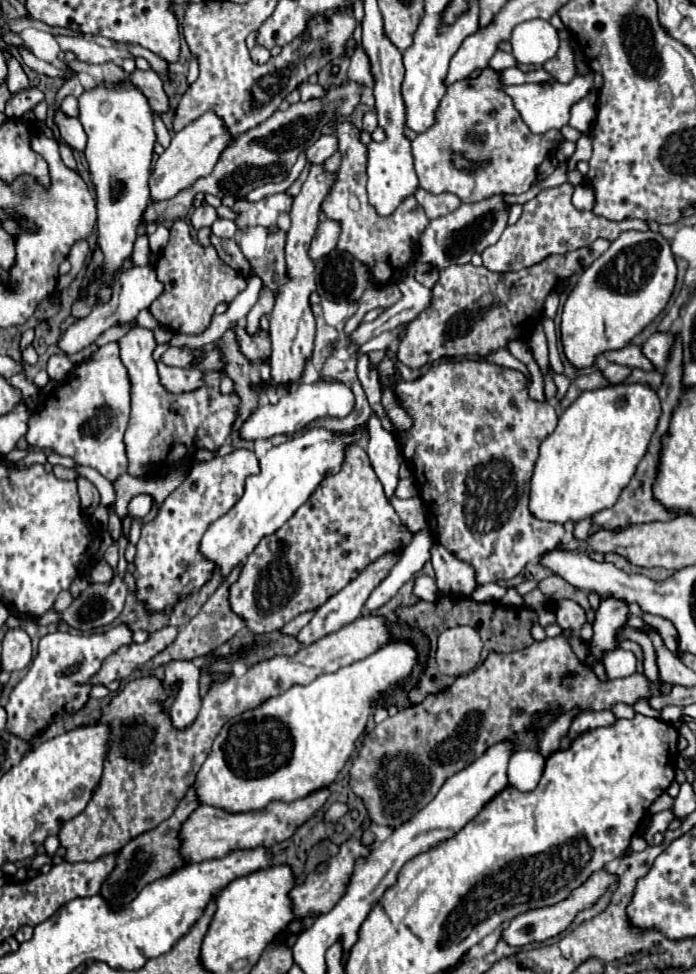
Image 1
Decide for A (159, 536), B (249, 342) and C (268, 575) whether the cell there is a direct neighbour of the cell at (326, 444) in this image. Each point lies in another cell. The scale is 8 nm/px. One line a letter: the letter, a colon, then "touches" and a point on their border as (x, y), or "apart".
A: touches (222, 516)
B: apart
C: touches (306, 499)

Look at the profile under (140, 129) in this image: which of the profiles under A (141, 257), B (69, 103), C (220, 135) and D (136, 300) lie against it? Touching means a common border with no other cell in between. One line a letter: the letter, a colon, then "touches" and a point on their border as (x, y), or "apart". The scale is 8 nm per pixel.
A: touches (133, 246)
B: touches (77, 108)
C: touches (148, 185)
D: touches (111, 289)

